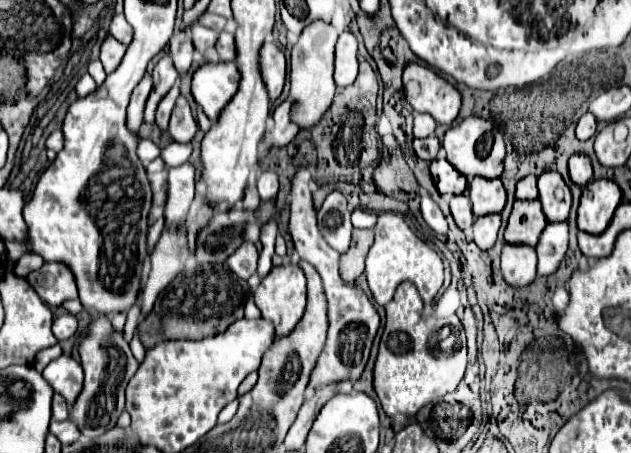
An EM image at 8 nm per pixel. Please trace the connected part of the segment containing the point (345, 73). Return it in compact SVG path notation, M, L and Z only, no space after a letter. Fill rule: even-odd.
M345 31L335 49L335 83L351 85L357 75L357 39Z

